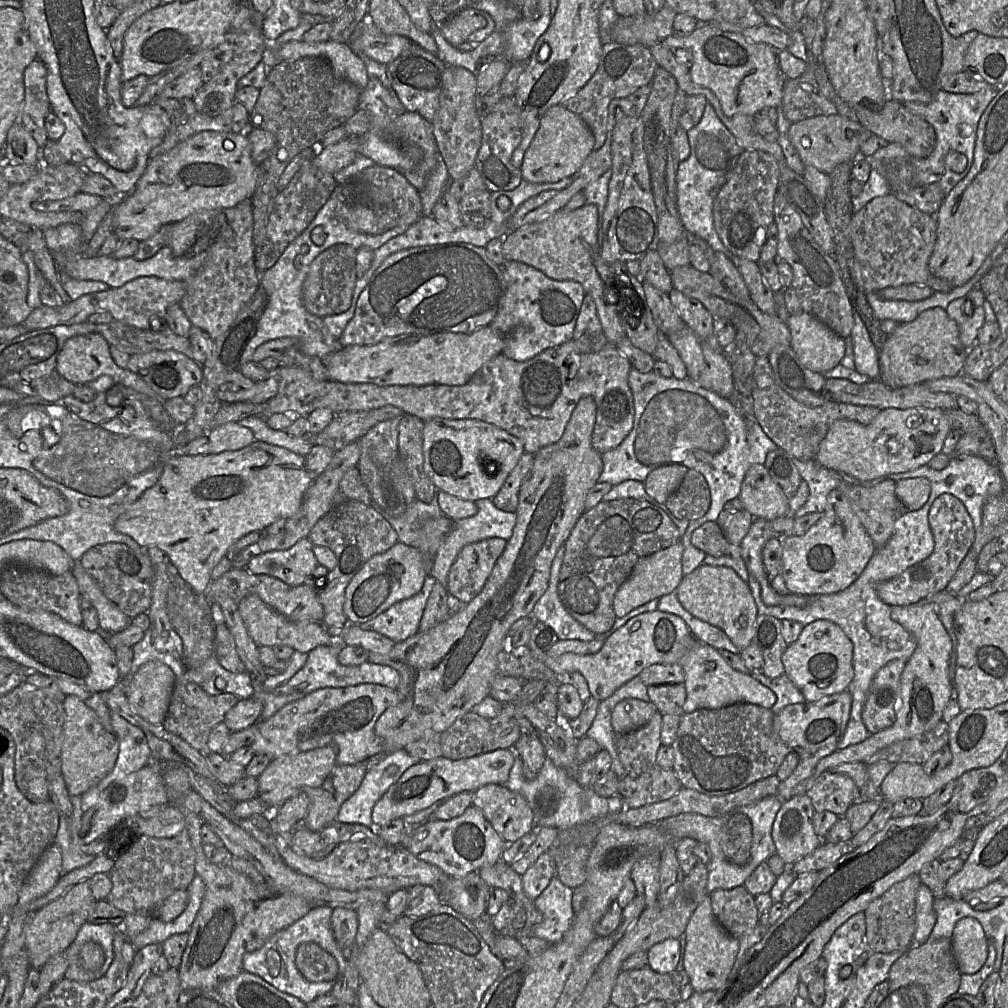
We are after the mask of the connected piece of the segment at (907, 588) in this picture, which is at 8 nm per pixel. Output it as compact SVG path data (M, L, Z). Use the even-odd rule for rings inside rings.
M944 493L936 498L930 508L928 519L935 542L932 554L896 577L880 582L876 586L878 597L890 606L919 603L930 595L943 591L975 540L975 529L968 511L952 494Z

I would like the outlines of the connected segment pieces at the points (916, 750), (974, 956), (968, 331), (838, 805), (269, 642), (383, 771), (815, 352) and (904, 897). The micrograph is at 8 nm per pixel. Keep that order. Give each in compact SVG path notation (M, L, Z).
M943 719L937 725L918 736L895 742L865 761L867 765L887 760L893 764L908 762L924 764L936 751L948 744L949 729Z
M960 919L954 927L951 941L961 973L974 974L983 967L988 956L989 940L977 919Z
M976 287L952 301L945 309L948 316L957 323L960 341L967 350L977 343L979 330L985 323L985 301L984 293Z
M822 772L806 794L815 812L830 811L844 816L849 807L861 798L855 782L845 774Z
M256 595L243 598L238 603L238 609L249 635L259 647L284 645L293 648L294 651L308 654L320 645L330 645L334 642L334 639L321 623L290 621Z
M404 749L384 755L368 769L357 791L341 805L336 820L373 827L375 804L408 768L419 762L419 758L412 757Z
M807 313L790 315L786 325L791 333L791 347L809 370L824 374L842 361L846 343L825 324Z
M918 873L911 874L869 904L865 910L866 941L872 951L880 953L906 952L914 945L916 894L921 883Z

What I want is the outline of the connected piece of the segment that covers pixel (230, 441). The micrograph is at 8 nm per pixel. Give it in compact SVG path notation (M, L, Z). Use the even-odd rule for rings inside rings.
M228 422L214 427L204 436L209 438L210 454L237 451L256 441L253 432L237 422Z

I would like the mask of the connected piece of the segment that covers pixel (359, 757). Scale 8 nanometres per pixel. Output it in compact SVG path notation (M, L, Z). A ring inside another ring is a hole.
M374 683L317 689L283 706L268 719L260 719L250 746L255 755L264 754L273 760L331 745L337 751L336 761L339 765L366 762L384 750L382 739L374 731L378 718L399 701L397 689Z

